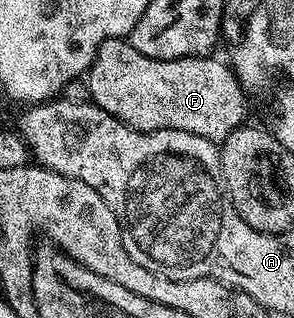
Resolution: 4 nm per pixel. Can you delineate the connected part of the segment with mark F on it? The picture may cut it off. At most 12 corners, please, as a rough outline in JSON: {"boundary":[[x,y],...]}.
{"boundary":[[108,38],[93,105],[137,130],[214,144],[246,121],[217,56],[155,60]]}

